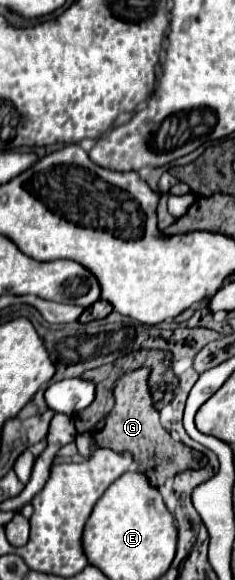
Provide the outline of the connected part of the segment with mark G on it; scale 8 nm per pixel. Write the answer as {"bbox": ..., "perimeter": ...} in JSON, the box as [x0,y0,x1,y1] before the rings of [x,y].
{"bbox":[92,367,208,487],"perimeter":[[[140,367],[136,371],[128,371],[124,373],[116,385],[114,385],[114,407],[108,413],[108,417],[96,425],[96,429],[92,431],[92,439],[94,439],[94,449],[106,447],[112,449],[116,453],[130,453],[138,463],[138,471],[146,475],[148,483],[152,483],[152,487],[162,487],[170,477],[186,471],[186,469],[202,469],[208,459],[186,447],[184,443],[174,441],[166,429],[160,425],[160,415],[152,405],[152,397],[150,397],[150,389],[148,389],[148,375],[150,369],[148,367]]]}

